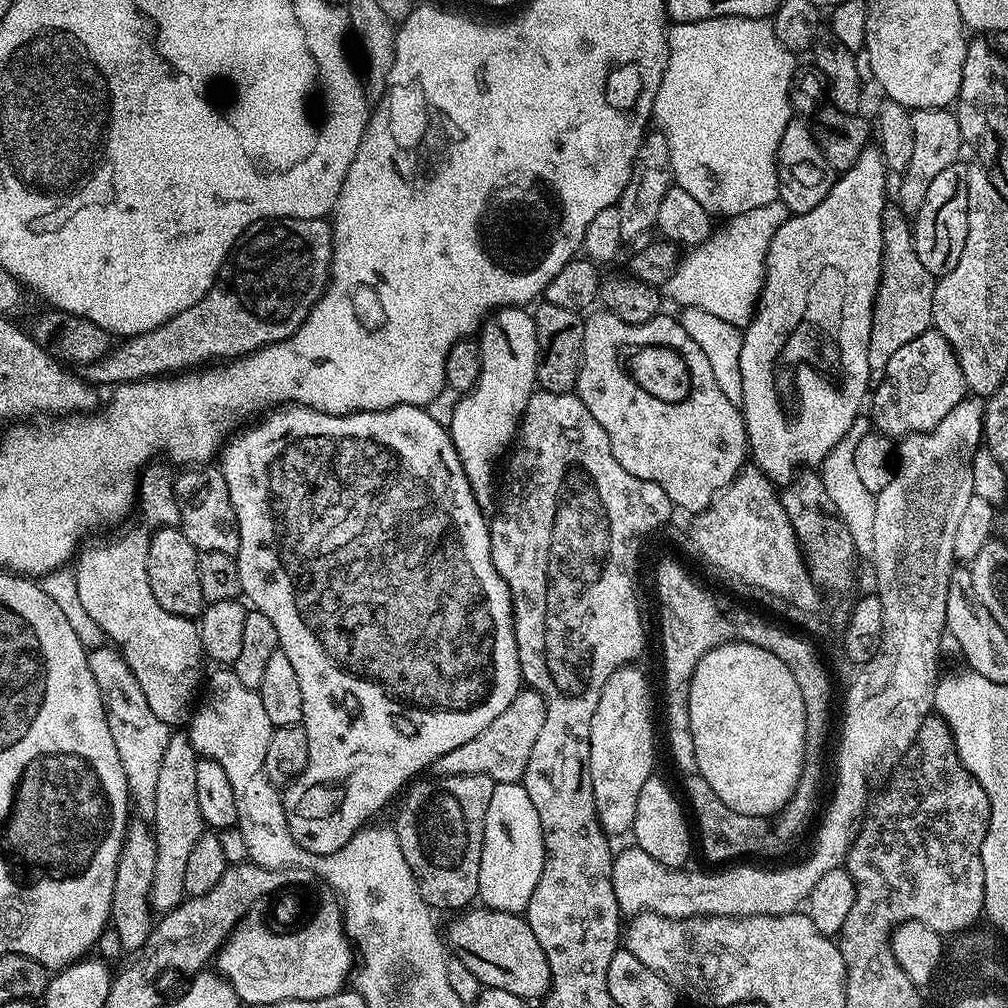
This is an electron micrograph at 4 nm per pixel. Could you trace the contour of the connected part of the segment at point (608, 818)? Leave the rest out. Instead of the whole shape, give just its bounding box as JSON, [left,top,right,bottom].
[590,666,656,837]

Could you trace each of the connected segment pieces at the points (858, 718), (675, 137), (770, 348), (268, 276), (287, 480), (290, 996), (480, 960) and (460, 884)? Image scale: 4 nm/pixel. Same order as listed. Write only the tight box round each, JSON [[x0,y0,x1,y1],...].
[[612,398,986,920],[652,16,797,218],[739,146,890,482],[82,219,332,386],[218,404,522,856],[218,903,354,1006],[446,906,552,1001],[394,774,497,910]]

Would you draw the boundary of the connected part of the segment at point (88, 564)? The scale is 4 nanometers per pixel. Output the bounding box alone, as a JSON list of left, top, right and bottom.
[74,462,204,728]

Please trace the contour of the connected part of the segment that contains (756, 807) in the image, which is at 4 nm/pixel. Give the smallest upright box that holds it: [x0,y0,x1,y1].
[688,640,806,816]

